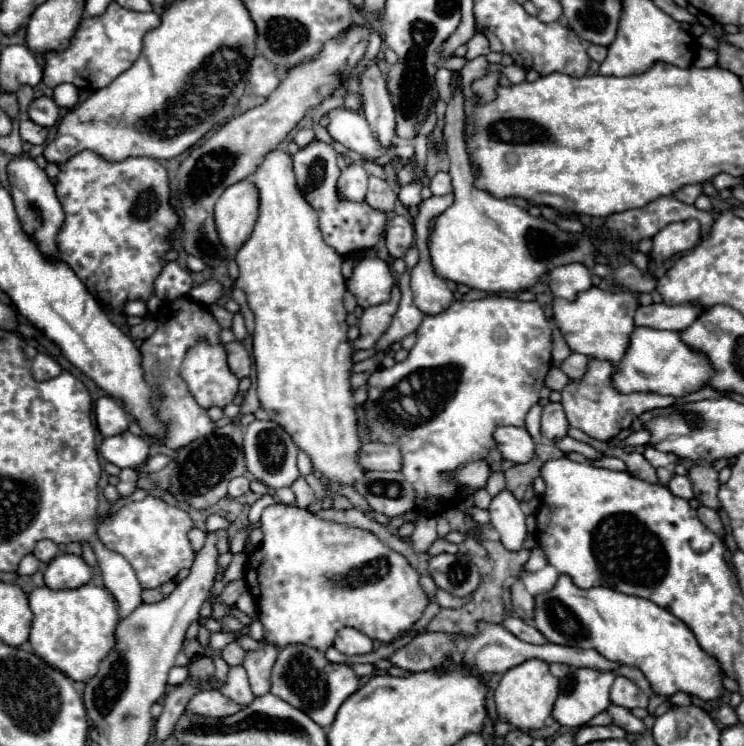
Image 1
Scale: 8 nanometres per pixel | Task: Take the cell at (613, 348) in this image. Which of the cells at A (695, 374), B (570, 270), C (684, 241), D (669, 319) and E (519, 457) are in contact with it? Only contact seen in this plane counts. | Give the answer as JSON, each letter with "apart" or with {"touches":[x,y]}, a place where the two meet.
{"A":{"touches":[627,347]},"B":{"touches":[576,295]},"C":"apart","D":{"touches":[634,315]},"E":"apart"}

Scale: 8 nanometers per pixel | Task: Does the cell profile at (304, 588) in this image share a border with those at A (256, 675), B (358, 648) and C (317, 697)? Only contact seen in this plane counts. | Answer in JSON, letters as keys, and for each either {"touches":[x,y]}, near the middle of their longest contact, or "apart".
{"A":{"touches":[272,644]},"B":{"touches":[357,631]},"C":{"touches":[304,644]}}

